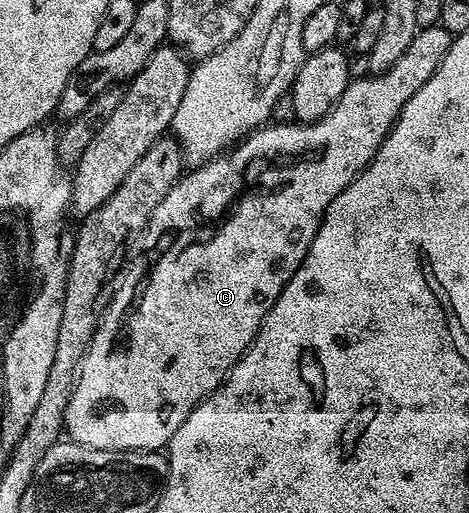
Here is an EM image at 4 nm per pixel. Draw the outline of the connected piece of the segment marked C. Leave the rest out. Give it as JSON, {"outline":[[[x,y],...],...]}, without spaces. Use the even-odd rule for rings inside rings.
{"outline":[[[439,24],[421,28],[417,31],[414,42],[406,46],[406,54],[402,54],[385,72],[364,74],[361,80],[349,79],[346,90],[338,98],[336,105],[321,120],[291,122],[292,124],[268,122],[263,127],[250,132],[231,150],[225,150],[200,167],[193,167],[181,175],[166,194],[166,198],[162,198],[147,228],[139,237],[140,253],[133,260],[131,257],[127,261],[123,269],[124,277],[122,272],[119,277],[120,285],[117,286],[108,309],[105,312],[103,309],[102,319],[97,323],[96,332],[92,335],[90,346],[82,358],[76,374],[76,384],[72,388],[70,402],[66,406],[64,415],[64,432],[69,441],[111,452],[151,452],[163,449],[168,440],[174,438],[178,426],[186,422],[189,414],[196,409],[196,405],[222,384],[232,367],[244,357],[253,338],[258,334],[260,324],[266,318],[270,306],[274,306],[274,302],[306,258],[308,244],[314,238],[320,219],[326,214],[330,202],[334,202],[334,198],[338,198],[338,194],[342,194],[342,190],[346,190],[346,186],[350,186],[356,175],[371,162],[374,154],[382,146],[382,142],[388,137],[393,124],[400,117],[400,111],[404,109],[406,102],[410,102],[416,91],[426,86],[426,82],[430,82],[434,70],[438,70],[442,58],[446,58],[450,50],[453,39],[453,33],[447,32]]]}

